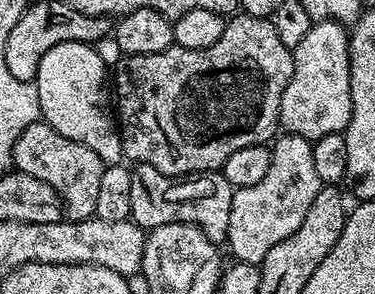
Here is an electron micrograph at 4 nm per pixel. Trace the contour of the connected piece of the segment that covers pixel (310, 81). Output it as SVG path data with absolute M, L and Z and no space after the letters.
M326 20L312 24L302 43L292 50L294 75L282 91L279 128L314 142L322 135L343 133L352 118L350 99L350 33L339 21Z

